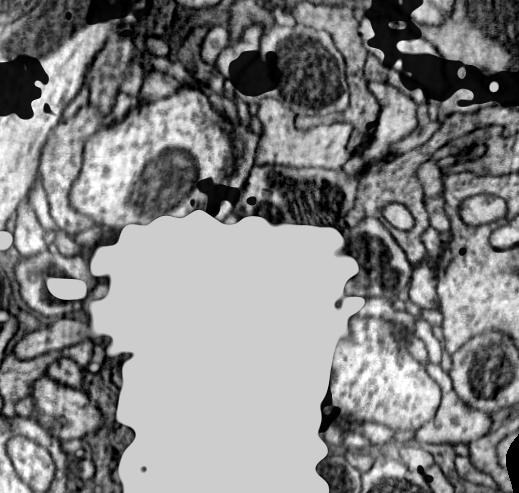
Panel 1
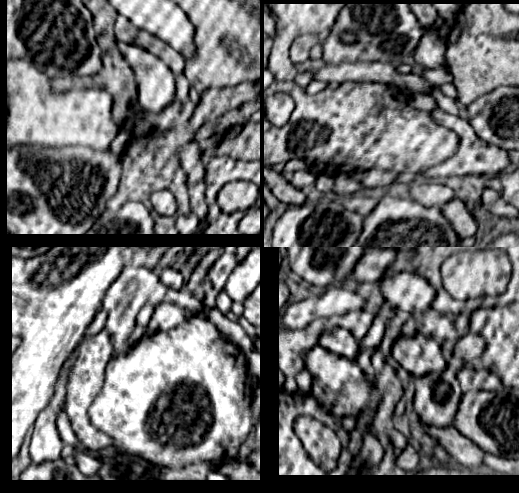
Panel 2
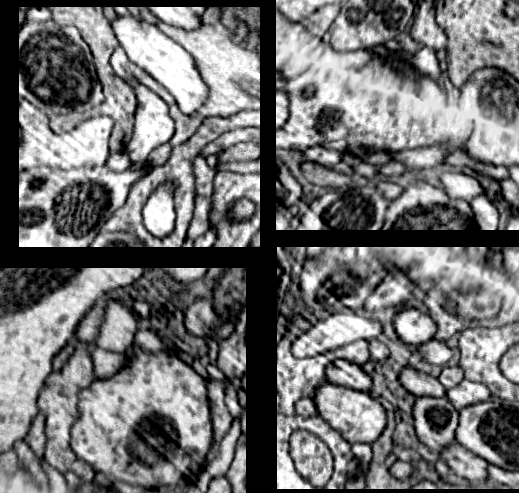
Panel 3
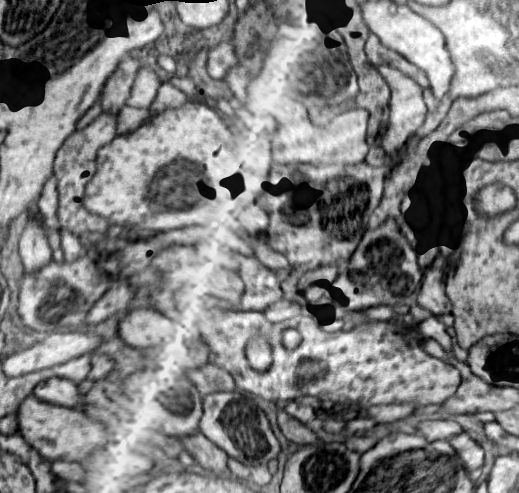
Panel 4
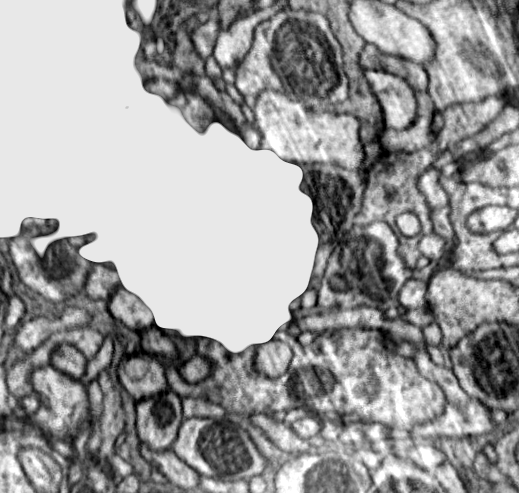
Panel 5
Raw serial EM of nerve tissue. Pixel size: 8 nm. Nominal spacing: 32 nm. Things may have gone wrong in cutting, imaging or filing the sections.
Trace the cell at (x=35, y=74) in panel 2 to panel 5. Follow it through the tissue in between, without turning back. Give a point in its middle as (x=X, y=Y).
(x=288, y=132)

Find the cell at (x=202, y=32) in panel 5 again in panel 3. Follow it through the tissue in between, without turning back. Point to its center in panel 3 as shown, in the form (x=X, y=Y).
(x=201, y=320)

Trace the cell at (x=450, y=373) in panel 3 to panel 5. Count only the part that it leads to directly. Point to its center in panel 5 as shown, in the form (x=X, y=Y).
(x=199, y=369)

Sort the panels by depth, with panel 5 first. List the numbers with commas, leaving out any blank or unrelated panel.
5, 2, 1, 4, 3

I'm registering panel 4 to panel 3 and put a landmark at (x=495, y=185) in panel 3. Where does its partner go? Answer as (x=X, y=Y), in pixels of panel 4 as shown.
(x=479, y=427)

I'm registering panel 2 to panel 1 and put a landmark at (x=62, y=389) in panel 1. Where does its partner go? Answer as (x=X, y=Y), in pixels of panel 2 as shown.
(x=341, y=363)

